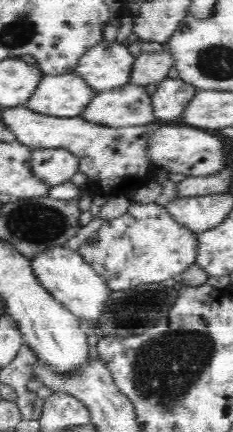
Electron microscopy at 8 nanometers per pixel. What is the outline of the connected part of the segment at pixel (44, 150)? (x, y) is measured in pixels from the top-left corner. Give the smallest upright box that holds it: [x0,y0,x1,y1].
[30,147,80,186]

